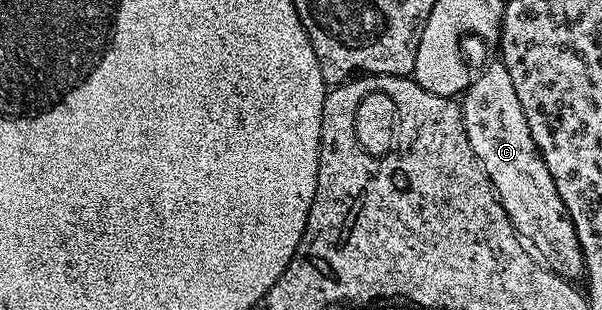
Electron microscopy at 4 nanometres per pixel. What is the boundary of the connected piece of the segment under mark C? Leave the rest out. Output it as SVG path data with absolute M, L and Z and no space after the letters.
M495 59L480 77L478 74L472 80L462 94L461 108L469 147L490 179L501 207L505 207L515 234L558 277L582 278L585 273L583 252L577 243L573 219L569 219L569 211L565 211L565 203L561 203L561 195L557 195L557 183L553 183L553 175L549 167L543 165L539 149L533 143L525 111L521 111L521 99L517 99L513 79L509 79L502 60Z

